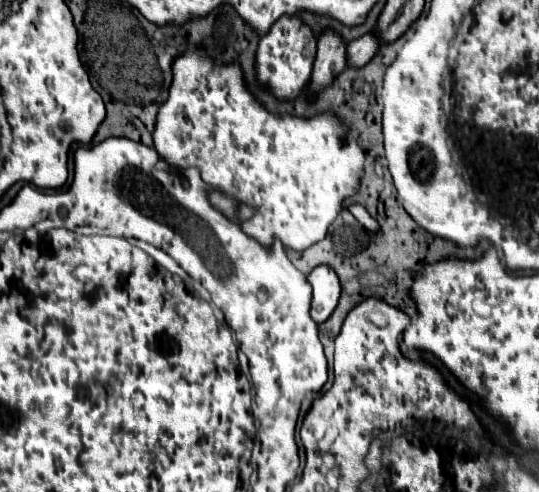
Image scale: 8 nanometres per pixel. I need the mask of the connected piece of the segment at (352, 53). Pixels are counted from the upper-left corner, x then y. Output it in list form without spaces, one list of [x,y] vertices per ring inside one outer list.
[[[368,32],[368,34],[360,36],[358,40],[352,40],[348,44],[346,66],[348,68],[362,68],[364,64],[368,64],[368,60],[372,60],[372,56],[376,56],[378,48],[380,48],[380,40],[374,36],[374,32]]]

